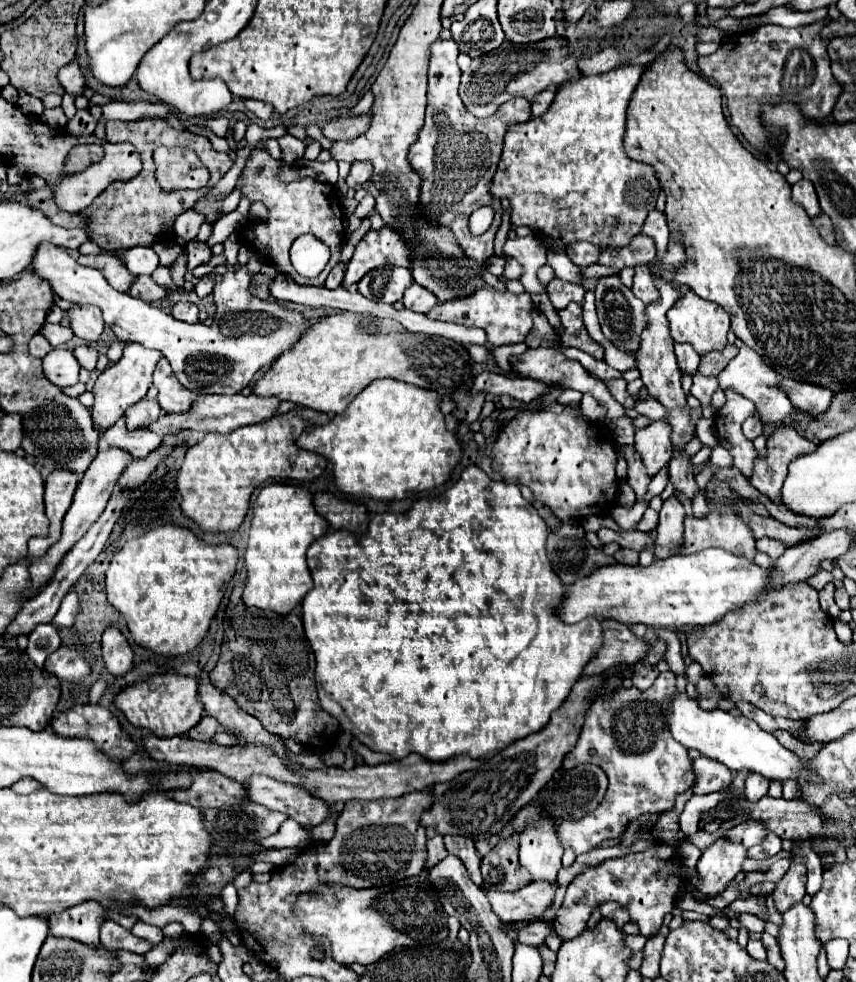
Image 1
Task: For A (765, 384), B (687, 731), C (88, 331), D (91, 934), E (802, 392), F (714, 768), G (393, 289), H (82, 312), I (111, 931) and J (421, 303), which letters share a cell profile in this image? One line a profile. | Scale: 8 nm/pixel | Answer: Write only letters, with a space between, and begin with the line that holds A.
A
B
C H
D
E
F
G
I
J

